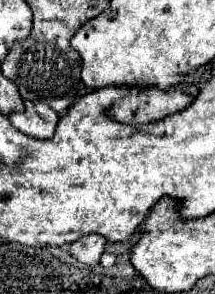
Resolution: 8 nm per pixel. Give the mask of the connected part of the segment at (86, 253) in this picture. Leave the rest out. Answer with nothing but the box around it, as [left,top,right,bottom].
[70,235,106,265]

